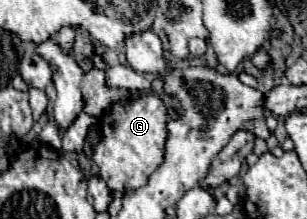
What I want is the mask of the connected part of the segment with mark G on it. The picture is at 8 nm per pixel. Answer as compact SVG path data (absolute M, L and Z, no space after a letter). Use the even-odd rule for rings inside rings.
M140 95L122 103L114 103L110 107L110 115L114 121L108 125L108 139L102 139L96 145L92 159L100 169L100 177L112 191L138 189L146 185L148 177L164 159L164 143L168 137L166 123L170 115L164 103L154 95Z

